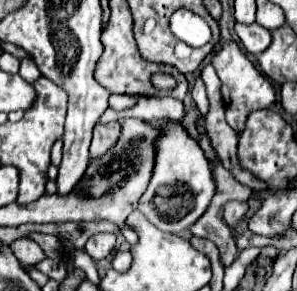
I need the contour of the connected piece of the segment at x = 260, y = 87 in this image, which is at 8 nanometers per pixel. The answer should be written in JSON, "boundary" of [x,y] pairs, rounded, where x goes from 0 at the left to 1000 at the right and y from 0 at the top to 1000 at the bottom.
{"boundary":[[[791,141],[744,148],[737,175],[717,182],[717,230],[744,271],[744,320],[758,340],[758,388],[764,388],[764,423],[791,443],[811,450],[825,436],[825,409],[845,381],[859,375],[892,375],[926,354],[926,306],[919,292],[859,237],[859,223],[818,189],[818,175],[798,162]]]}

